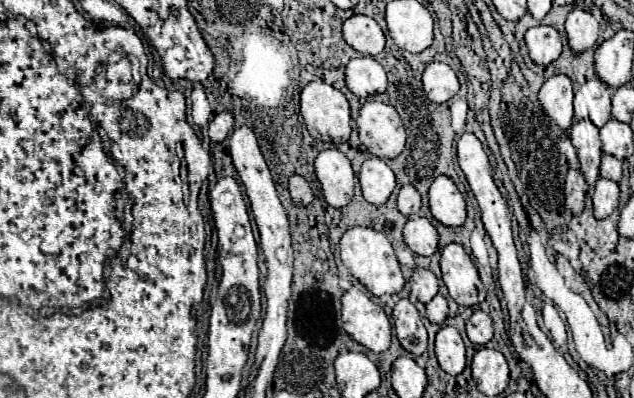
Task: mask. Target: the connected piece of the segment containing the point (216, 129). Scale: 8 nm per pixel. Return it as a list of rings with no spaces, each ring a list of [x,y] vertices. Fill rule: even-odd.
[[[221,112],[209,124],[209,138],[211,138],[211,142],[223,142],[229,136],[231,130],[233,130],[233,116],[231,116],[231,112]]]

